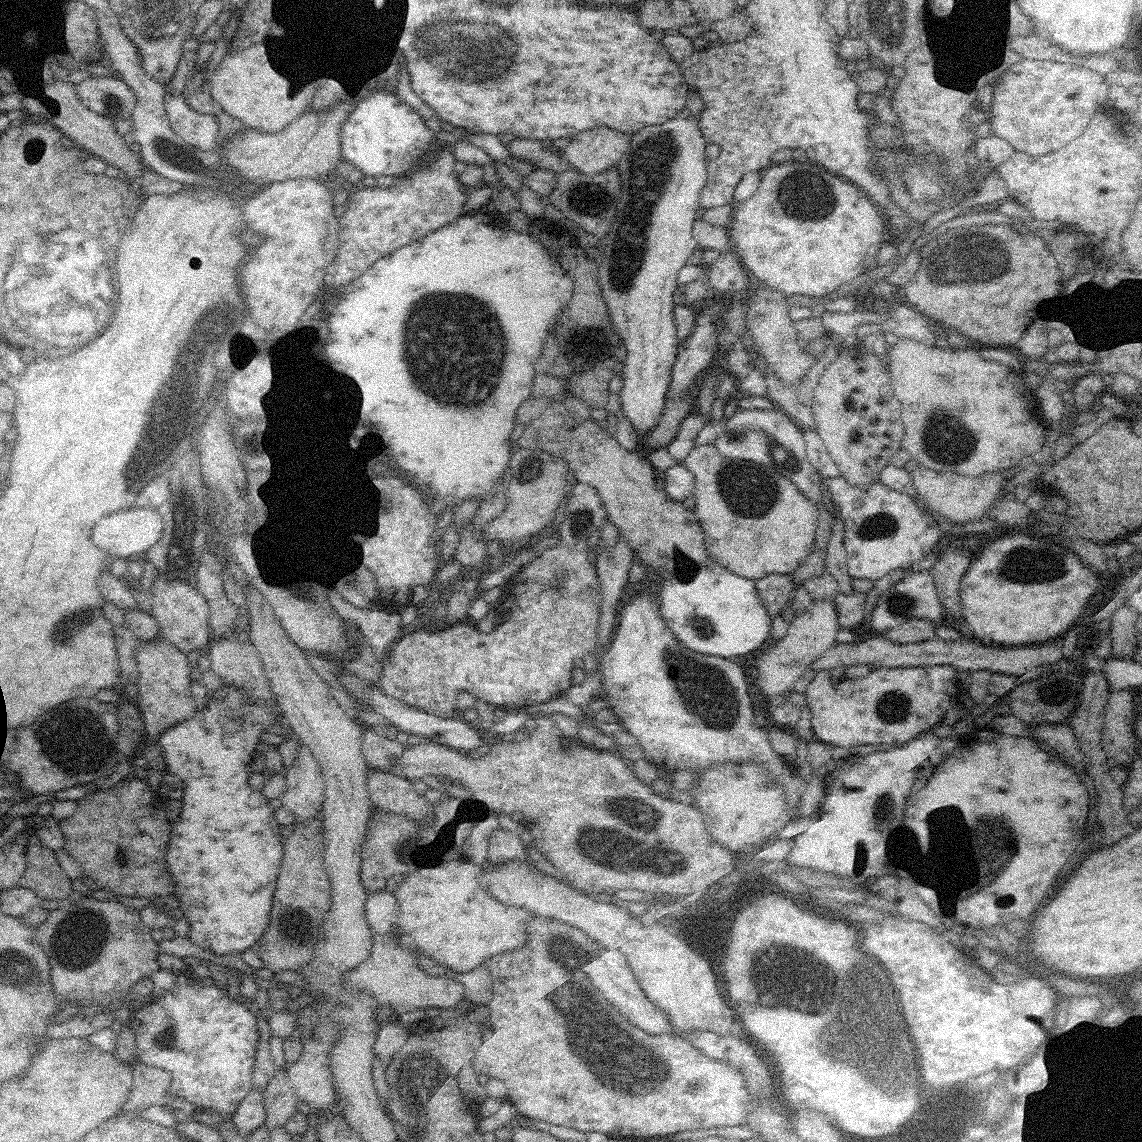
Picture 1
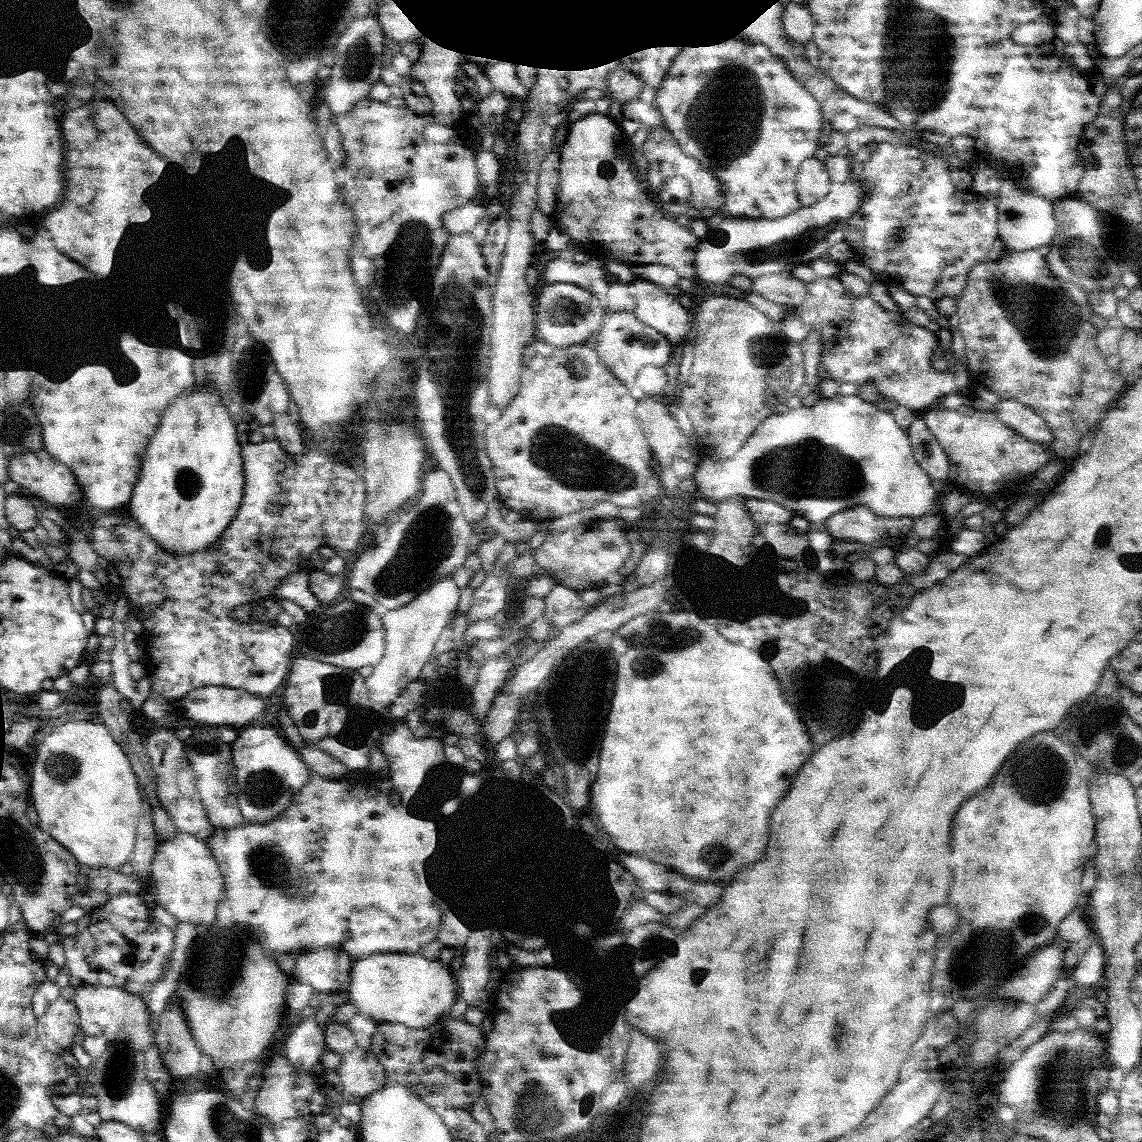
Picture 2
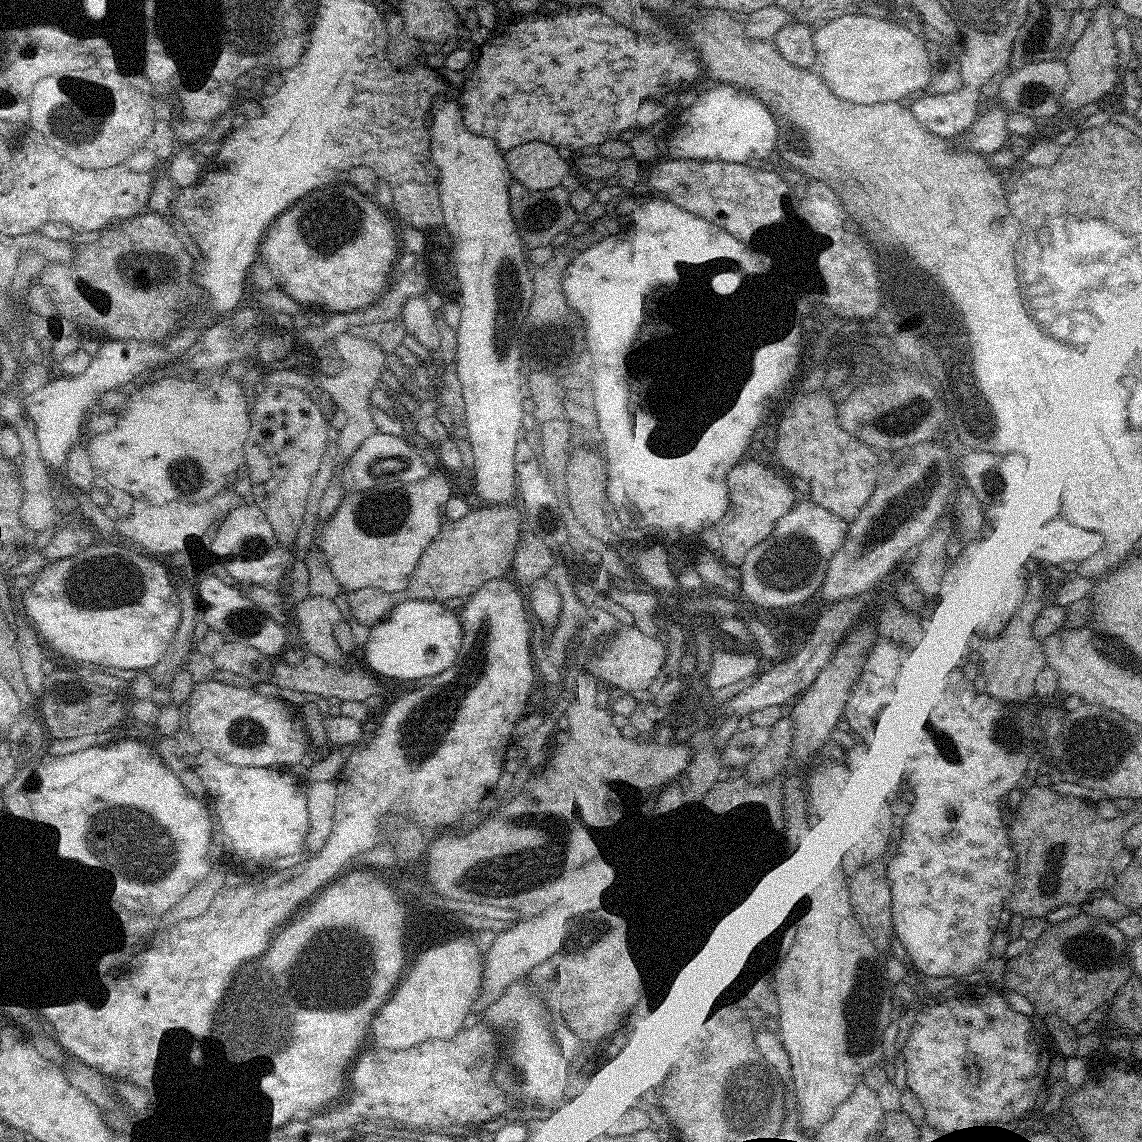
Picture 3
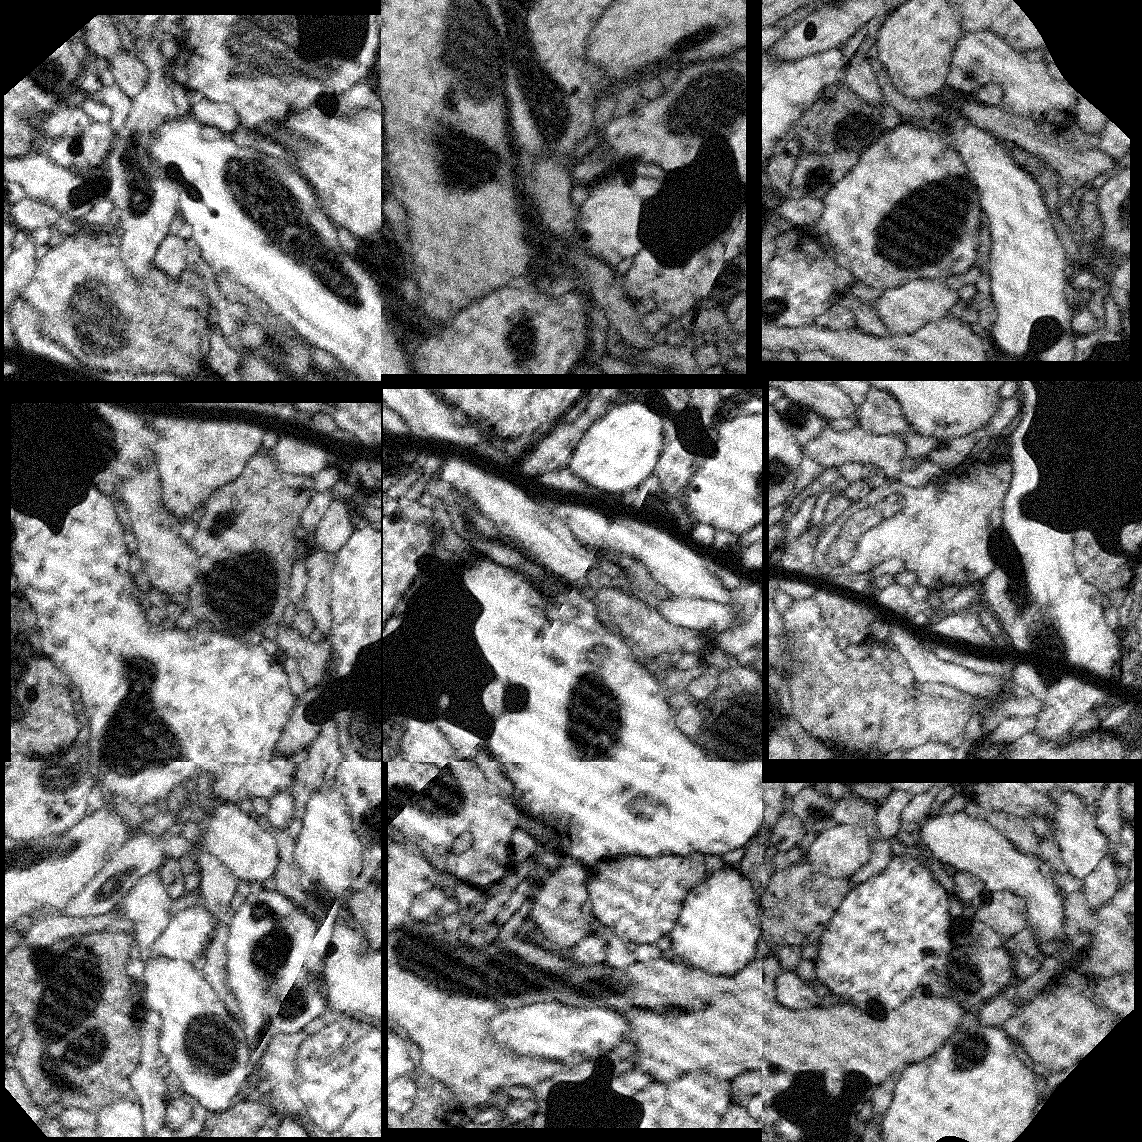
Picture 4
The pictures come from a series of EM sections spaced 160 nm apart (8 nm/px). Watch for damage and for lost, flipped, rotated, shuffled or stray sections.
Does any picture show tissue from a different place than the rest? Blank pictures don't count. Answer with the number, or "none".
2

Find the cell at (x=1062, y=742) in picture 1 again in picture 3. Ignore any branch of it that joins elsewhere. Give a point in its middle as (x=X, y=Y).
(x=13, y=796)

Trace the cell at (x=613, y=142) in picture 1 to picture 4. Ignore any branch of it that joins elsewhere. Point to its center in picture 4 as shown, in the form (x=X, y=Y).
(x=840, y=852)

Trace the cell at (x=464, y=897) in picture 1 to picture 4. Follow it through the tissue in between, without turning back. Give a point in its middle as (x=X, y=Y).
(x=207, y=434)

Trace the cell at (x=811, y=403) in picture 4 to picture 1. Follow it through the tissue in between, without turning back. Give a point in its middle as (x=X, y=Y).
(x=777, y=669)

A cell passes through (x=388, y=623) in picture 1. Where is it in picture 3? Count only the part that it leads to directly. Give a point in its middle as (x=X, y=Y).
(x=728, y=669)

